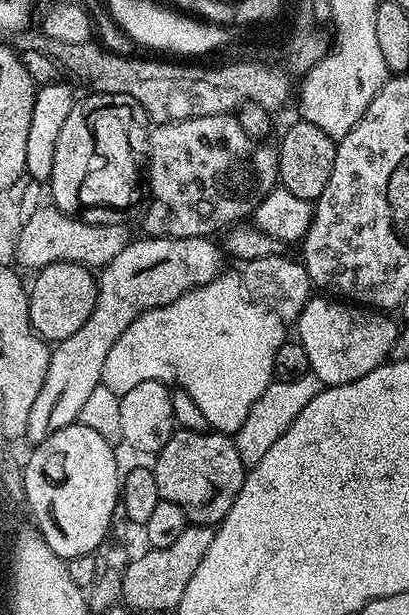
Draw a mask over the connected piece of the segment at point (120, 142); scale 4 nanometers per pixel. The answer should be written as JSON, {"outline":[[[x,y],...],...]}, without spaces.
{"outline":[[[106,106],[102,114],[93,115],[90,122],[90,136],[92,139],[92,154],[96,161],[87,169],[84,176],[84,184],[81,186],[80,200],[82,206],[107,206],[110,210],[122,210],[134,198],[134,189],[140,186],[140,158],[134,155],[134,138],[130,135],[132,123],[130,118],[131,107],[125,106]]]}

